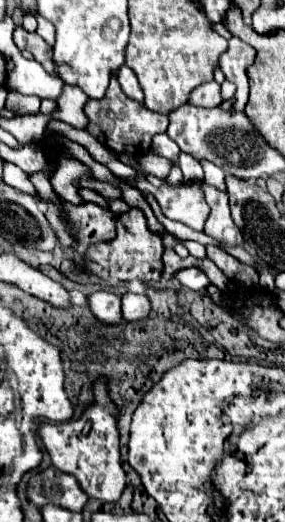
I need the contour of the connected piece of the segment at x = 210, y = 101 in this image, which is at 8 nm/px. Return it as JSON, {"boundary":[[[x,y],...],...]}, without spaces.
{"boundary":[[[209,81],[209,83],[199,85],[199,87],[191,93],[189,103],[191,103],[191,105],[197,105],[197,107],[219,107],[219,105],[223,103],[221,85],[219,85],[217,81]]]}

